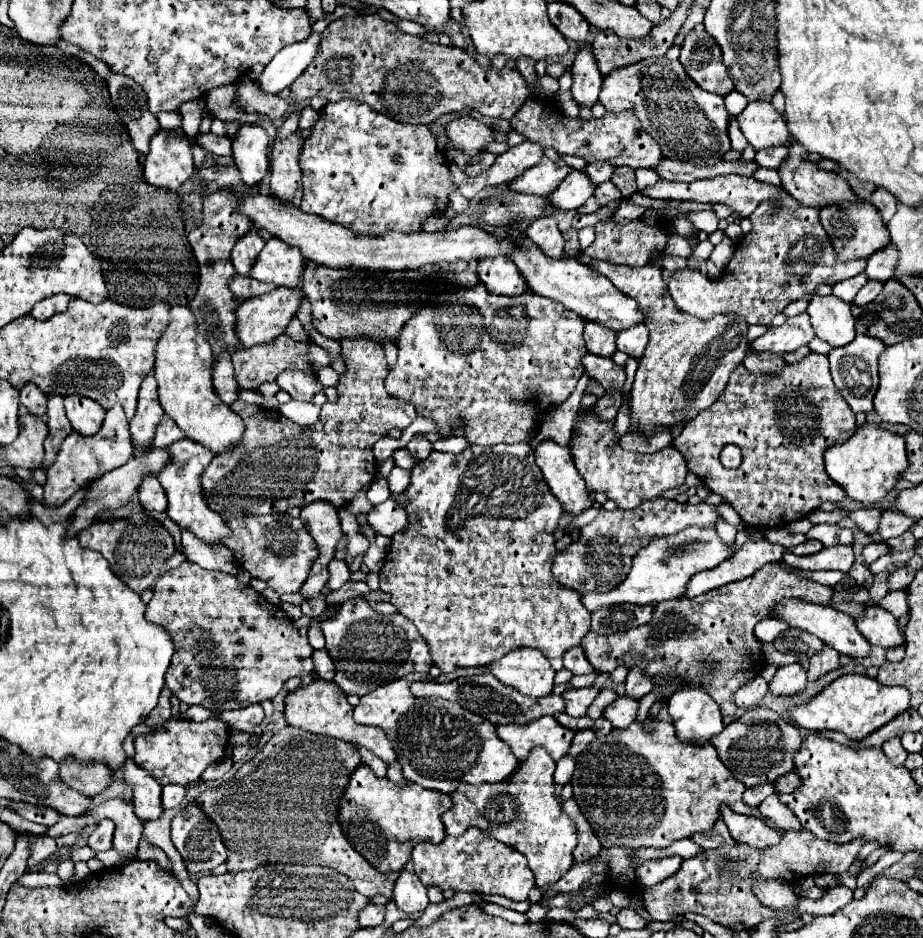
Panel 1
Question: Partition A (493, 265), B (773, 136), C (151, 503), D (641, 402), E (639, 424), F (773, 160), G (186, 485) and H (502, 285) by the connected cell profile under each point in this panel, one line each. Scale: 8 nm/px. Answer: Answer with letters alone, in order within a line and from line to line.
A H
B
C
D E
F
G

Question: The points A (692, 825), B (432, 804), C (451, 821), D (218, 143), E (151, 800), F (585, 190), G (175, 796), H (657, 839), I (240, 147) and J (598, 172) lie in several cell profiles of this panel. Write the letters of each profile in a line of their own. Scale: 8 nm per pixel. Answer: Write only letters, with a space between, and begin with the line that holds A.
A H
B
C
D
E
F
G
I
J

